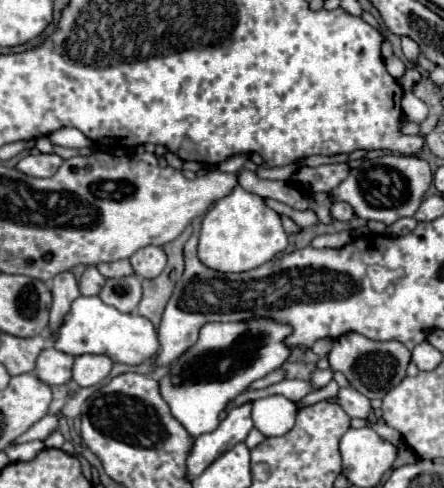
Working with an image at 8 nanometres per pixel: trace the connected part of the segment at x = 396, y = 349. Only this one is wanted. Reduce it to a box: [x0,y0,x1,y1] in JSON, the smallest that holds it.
[329,332,411,400]

